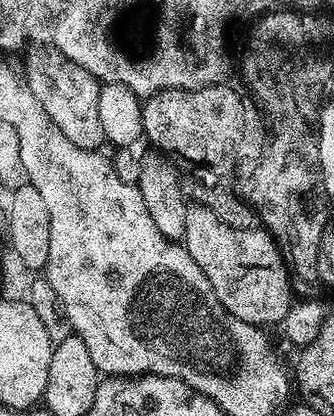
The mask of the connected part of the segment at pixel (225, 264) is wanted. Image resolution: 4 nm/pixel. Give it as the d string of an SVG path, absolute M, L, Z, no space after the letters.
M190 204L187 231L183 238L186 251L199 263L199 271L207 275L211 291L235 319L243 319L258 327L280 326L291 304L289 266L281 258L277 242L263 227L236 229L223 223L207 206Z

